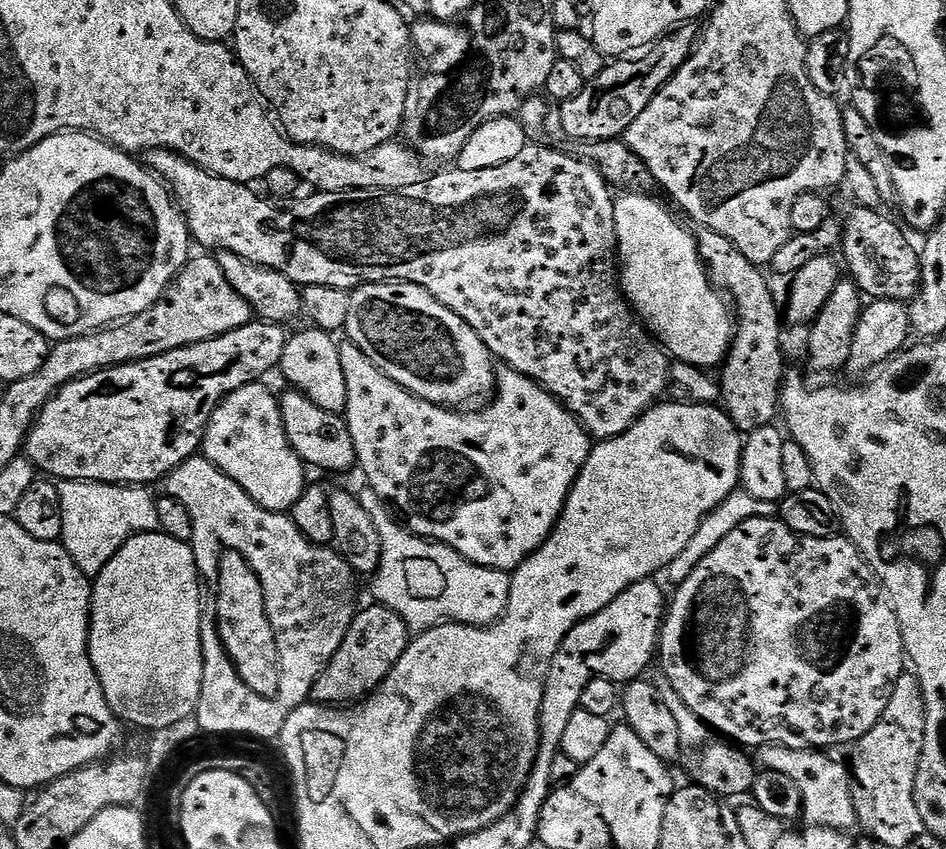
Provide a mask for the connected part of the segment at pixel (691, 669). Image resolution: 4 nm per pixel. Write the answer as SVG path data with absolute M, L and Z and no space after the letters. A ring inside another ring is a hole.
M752 516L732 528L696 565L692 573L680 584L676 597L671 597L660 630L658 645L658 668L664 671L663 679L698 714L709 729L721 732L721 737L735 742L748 750L759 750L766 746L786 746L790 750L811 752L813 750L832 750L835 744L855 745L882 718L886 702L894 694L898 678L905 675L906 657L904 639L900 633L900 623L892 602L884 591L884 585L876 577L876 571L864 560L851 540L843 534L814 538L797 536L785 526L783 520L768 516Z

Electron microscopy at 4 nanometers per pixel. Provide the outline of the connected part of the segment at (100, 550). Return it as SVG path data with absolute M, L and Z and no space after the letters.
M64 480L57 483L57 488L62 507L61 543L89 578L95 578L105 568L129 536L154 532L160 527L157 499L145 487Z

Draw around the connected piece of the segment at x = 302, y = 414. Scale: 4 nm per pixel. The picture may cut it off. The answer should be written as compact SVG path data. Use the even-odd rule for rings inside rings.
M288 390L285 396L279 397L280 413L282 414L282 422L286 430L286 438L290 442L290 446L295 450L305 465L316 468L325 468L328 472L344 472L348 467L356 464L356 451L354 450L354 438L350 438L350 430L348 429L347 419L343 415L335 412L327 412L318 406L314 406L314 402L310 402L310 398L306 398L298 391Z

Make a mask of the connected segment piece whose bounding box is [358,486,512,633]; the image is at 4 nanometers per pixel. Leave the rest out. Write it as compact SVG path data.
M363 487L358 499L373 519L382 542L380 569L374 574L375 599L394 610L417 633L427 632L439 624L467 624L482 628L496 623L504 615L512 577L507 572L483 568L458 554L453 548L424 540L408 531L380 500L373 488Z

